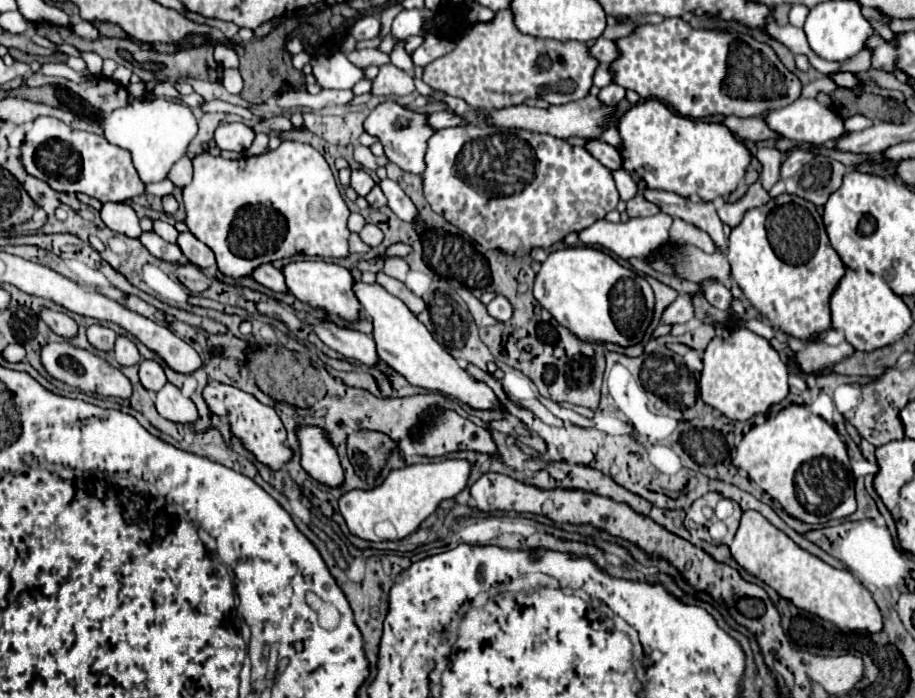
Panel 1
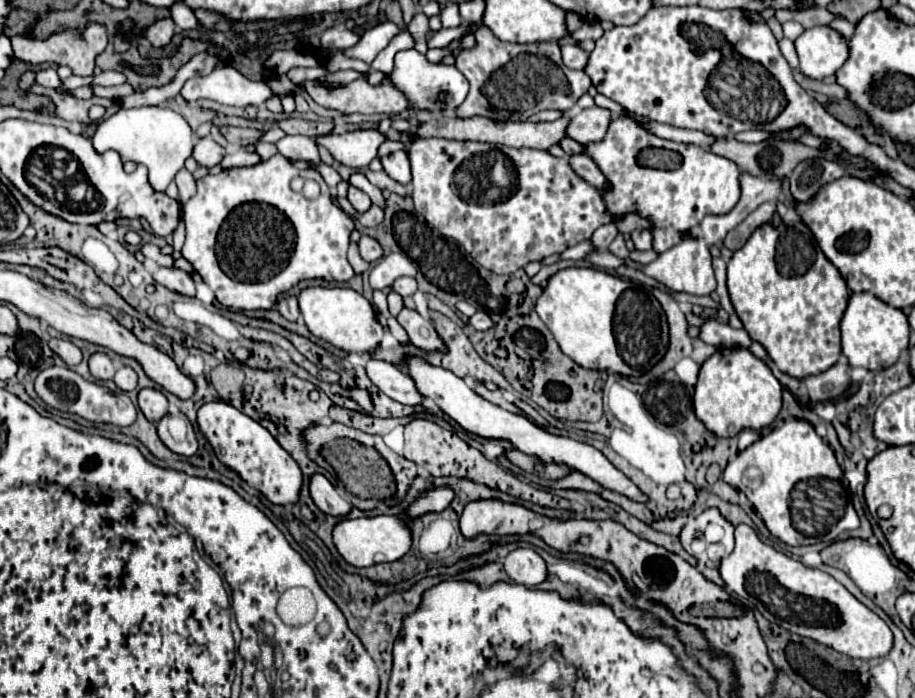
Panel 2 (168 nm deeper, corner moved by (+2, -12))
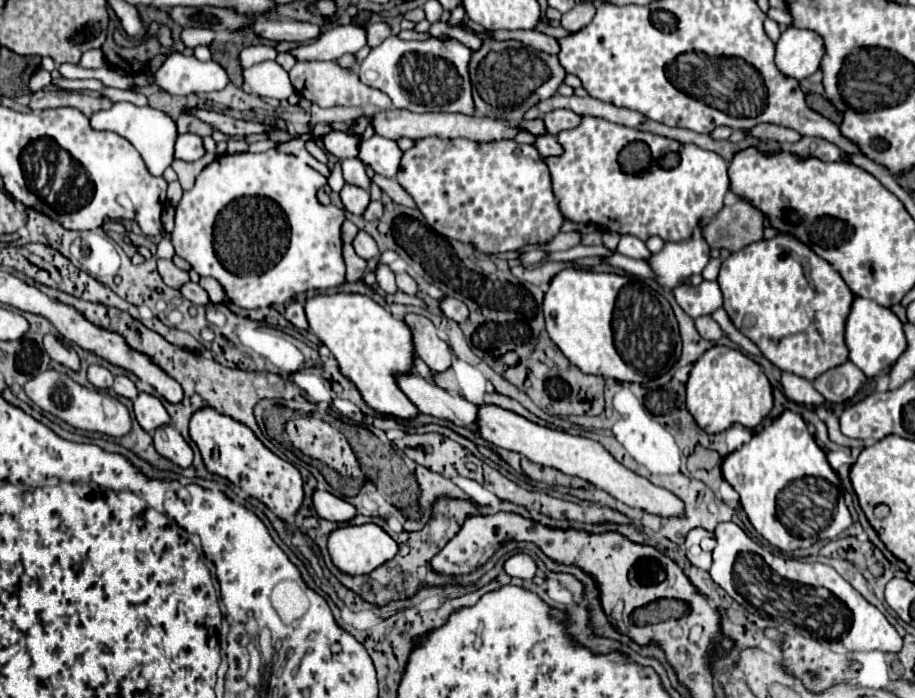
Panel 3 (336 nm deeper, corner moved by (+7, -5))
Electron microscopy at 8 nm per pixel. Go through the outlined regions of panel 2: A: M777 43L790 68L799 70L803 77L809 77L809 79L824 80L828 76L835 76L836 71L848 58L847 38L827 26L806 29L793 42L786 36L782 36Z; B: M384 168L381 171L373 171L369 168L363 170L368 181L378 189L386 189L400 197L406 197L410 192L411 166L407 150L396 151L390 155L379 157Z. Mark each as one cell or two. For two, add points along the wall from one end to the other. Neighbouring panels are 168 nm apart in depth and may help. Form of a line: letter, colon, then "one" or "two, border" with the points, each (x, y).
A: two, border (793, 41), (796, 55), (799, 69)
B: two, border (383, 169), (390, 177), (407, 187)

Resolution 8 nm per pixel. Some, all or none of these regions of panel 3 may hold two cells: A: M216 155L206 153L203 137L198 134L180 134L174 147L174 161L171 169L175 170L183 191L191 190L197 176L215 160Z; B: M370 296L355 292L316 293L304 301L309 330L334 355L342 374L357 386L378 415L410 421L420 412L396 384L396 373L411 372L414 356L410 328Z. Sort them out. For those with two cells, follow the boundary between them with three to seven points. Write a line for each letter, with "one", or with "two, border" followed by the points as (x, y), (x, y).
A: two, border (206, 155), (194, 161), (174, 159)
B: one

